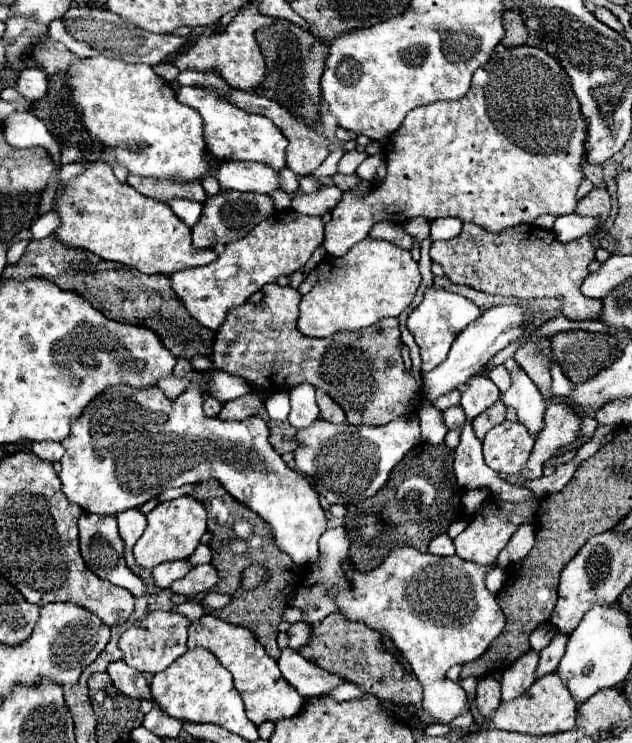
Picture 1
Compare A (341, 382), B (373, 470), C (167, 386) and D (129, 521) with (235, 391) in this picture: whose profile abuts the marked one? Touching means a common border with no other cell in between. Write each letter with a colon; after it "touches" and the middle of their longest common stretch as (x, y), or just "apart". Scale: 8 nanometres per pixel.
A: touches (242, 378)
B: touches (312, 483)
C: touches (165, 395)
D: touches (126, 510)

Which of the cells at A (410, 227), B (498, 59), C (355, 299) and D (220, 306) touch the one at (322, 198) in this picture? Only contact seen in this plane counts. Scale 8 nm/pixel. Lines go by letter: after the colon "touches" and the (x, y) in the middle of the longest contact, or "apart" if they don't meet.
A: apart
B: touches (336, 204)
C: apart
D: touches (307, 214)

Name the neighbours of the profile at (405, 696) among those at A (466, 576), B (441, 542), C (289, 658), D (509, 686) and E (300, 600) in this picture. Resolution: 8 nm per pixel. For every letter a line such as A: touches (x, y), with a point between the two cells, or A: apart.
A: touches (358, 621)
B: apart
C: touches (330, 672)
D: apart
E: touches (323, 618)

